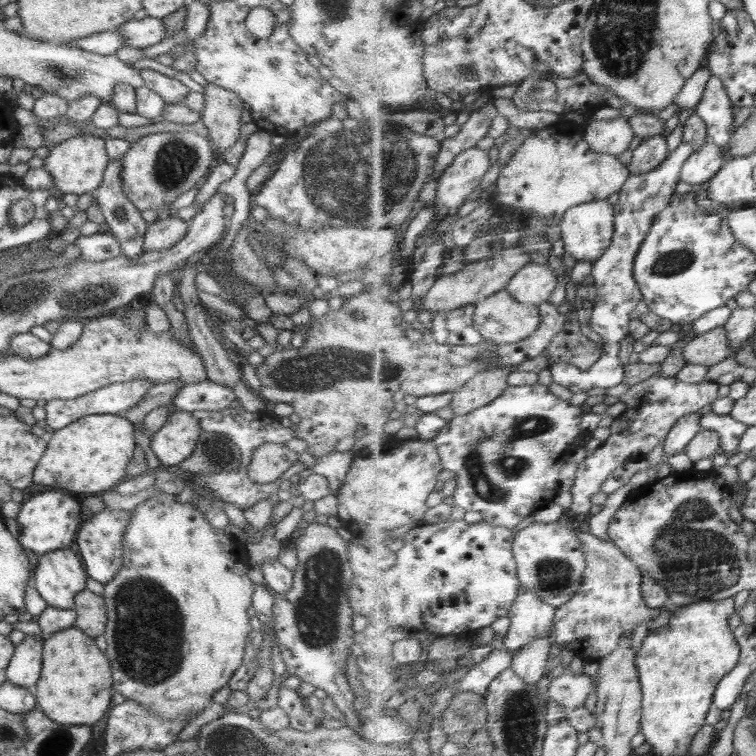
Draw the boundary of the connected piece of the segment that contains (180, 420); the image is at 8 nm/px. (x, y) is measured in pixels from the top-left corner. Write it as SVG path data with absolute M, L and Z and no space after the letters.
M176 409L151 438L152 452L162 467L176 470L189 458L200 439L200 428L190 412Z

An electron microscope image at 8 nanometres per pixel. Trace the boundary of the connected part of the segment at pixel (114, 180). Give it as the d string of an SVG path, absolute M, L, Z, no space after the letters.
M120 158L109 161L102 182L94 192L94 197L96 199L96 204L100 207L100 210L104 215L104 223L107 224L104 226L105 231L110 232L118 239L121 254L126 258L138 258L144 253L143 240L149 224L142 218L141 211L132 205L132 202L124 196L121 190L121 168L122 163Z

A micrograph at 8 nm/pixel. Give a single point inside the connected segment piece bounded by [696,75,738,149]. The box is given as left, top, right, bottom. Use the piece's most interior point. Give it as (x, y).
(719, 111)

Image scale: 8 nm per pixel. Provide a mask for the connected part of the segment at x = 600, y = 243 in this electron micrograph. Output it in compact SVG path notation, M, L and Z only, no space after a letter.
M608 200L588 202L570 209L560 224L564 248L578 261L600 261L613 245L613 238L617 232L617 214L614 205Z

